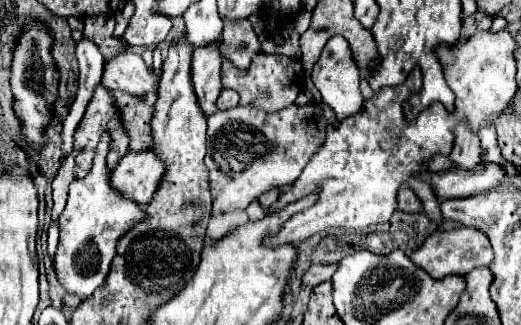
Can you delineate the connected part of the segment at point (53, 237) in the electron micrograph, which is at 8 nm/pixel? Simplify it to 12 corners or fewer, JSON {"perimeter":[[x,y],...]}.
{"perimeter":[[59,223],[48,228],[48,253],[53,257],[59,243]]}

